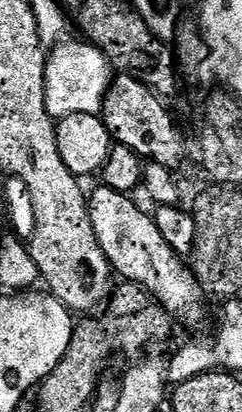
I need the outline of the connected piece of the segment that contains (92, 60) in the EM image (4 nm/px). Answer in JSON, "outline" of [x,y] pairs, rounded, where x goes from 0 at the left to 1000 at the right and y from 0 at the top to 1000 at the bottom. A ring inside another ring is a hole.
{"outline":[[[347,97],[326,100],[326,112],[273,100],[244,100],[190,143],[190,260],[207,284],[236,291],[318,277],[417,279],[463,197],[455,148],[430,126]]]}

